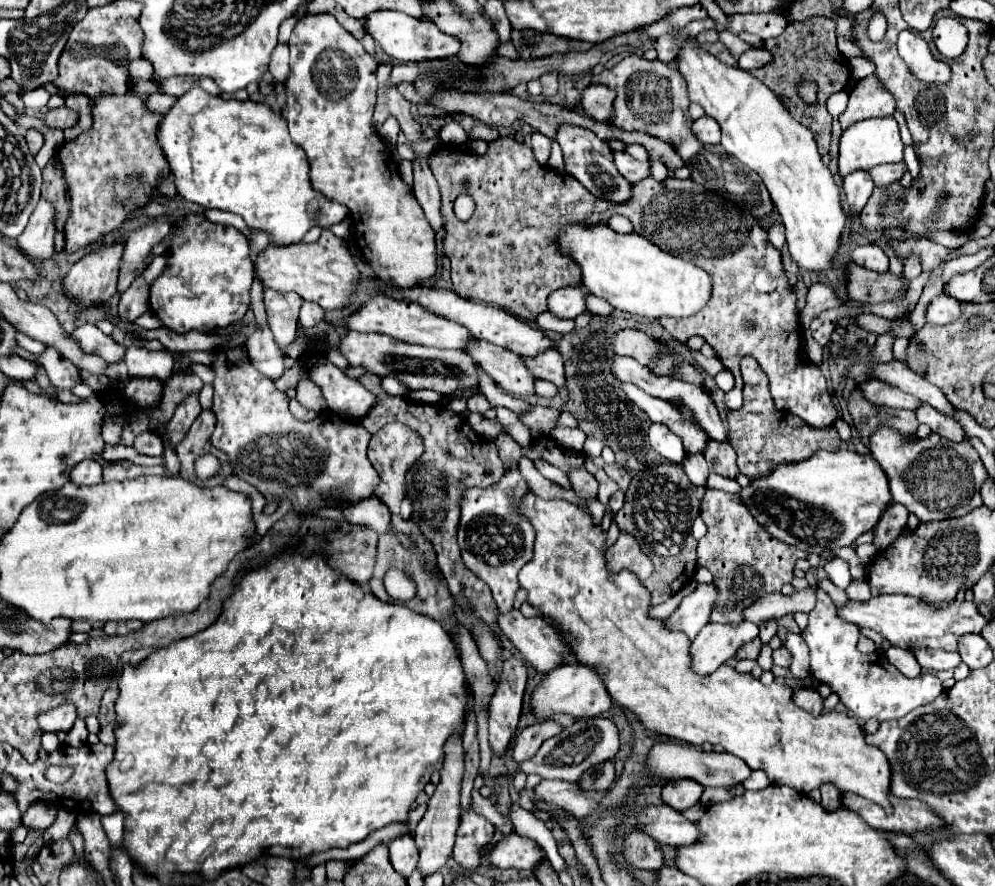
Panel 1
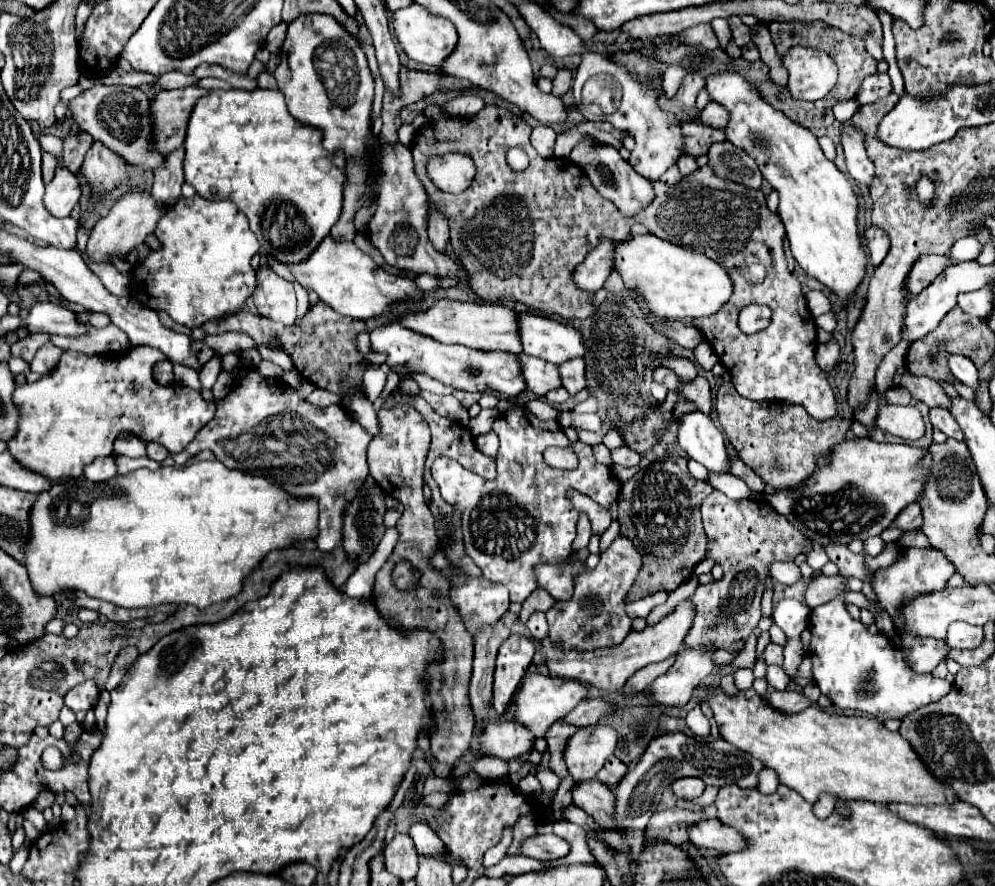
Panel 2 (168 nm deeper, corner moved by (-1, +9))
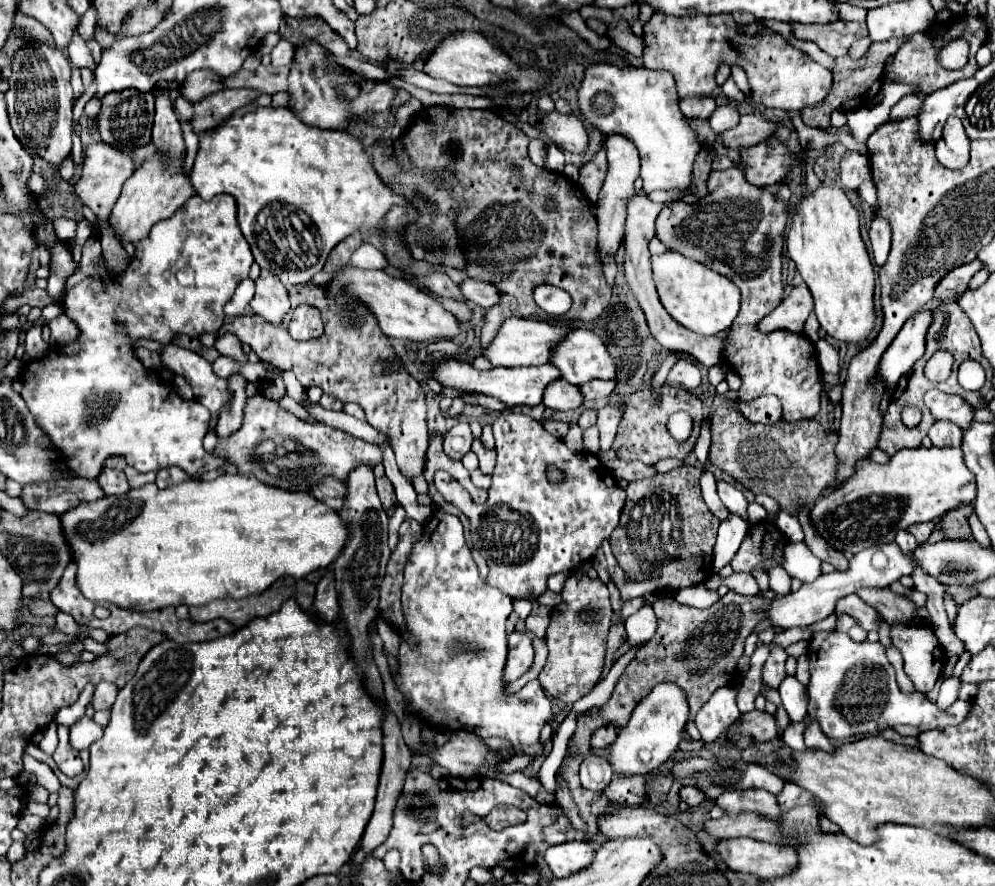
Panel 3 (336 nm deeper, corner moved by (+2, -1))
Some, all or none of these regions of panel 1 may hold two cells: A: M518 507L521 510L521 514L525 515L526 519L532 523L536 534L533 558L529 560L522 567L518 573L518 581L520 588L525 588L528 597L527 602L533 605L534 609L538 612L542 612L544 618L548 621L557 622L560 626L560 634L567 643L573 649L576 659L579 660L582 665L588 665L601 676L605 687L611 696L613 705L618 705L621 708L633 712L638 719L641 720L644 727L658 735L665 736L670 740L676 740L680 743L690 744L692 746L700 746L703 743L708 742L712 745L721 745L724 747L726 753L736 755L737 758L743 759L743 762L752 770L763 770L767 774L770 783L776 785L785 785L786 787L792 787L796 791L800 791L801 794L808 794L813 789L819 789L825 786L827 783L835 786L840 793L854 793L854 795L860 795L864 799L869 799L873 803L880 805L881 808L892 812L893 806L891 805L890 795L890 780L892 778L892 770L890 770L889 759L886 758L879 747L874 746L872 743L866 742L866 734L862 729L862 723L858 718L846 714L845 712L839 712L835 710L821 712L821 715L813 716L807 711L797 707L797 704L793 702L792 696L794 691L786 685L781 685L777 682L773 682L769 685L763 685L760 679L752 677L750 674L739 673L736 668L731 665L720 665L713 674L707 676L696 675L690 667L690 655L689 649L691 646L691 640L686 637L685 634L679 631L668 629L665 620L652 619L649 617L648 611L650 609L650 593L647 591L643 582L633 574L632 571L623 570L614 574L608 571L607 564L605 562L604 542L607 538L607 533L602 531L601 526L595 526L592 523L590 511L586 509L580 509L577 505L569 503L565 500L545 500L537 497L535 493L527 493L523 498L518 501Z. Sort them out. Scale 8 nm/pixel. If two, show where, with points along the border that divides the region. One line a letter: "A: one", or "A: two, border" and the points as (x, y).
A: one

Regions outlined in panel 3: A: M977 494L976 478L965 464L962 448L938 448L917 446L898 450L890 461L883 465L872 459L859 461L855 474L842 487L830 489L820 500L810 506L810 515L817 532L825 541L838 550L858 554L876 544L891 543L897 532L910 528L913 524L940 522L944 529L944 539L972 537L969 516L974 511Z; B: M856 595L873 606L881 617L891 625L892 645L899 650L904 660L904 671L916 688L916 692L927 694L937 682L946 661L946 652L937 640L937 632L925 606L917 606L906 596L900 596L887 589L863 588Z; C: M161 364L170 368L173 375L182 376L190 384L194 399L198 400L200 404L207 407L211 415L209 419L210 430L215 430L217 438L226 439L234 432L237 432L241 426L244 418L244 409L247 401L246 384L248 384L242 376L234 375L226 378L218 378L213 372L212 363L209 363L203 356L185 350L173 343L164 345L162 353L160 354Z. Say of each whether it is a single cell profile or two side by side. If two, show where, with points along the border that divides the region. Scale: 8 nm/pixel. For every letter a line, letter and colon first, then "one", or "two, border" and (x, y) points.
A: two, border (972, 506), (966, 504), (951, 510), (941, 521)
B: two, border (891, 627), (897, 624), (925, 625), (933, 630)
C: two, border (228, 379), (231, 401), (219, 415), (215, 429)

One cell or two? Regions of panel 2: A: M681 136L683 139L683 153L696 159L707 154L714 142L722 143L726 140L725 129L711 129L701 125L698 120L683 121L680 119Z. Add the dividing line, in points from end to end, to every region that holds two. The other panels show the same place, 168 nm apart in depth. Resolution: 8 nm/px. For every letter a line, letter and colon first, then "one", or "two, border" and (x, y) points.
A: one

